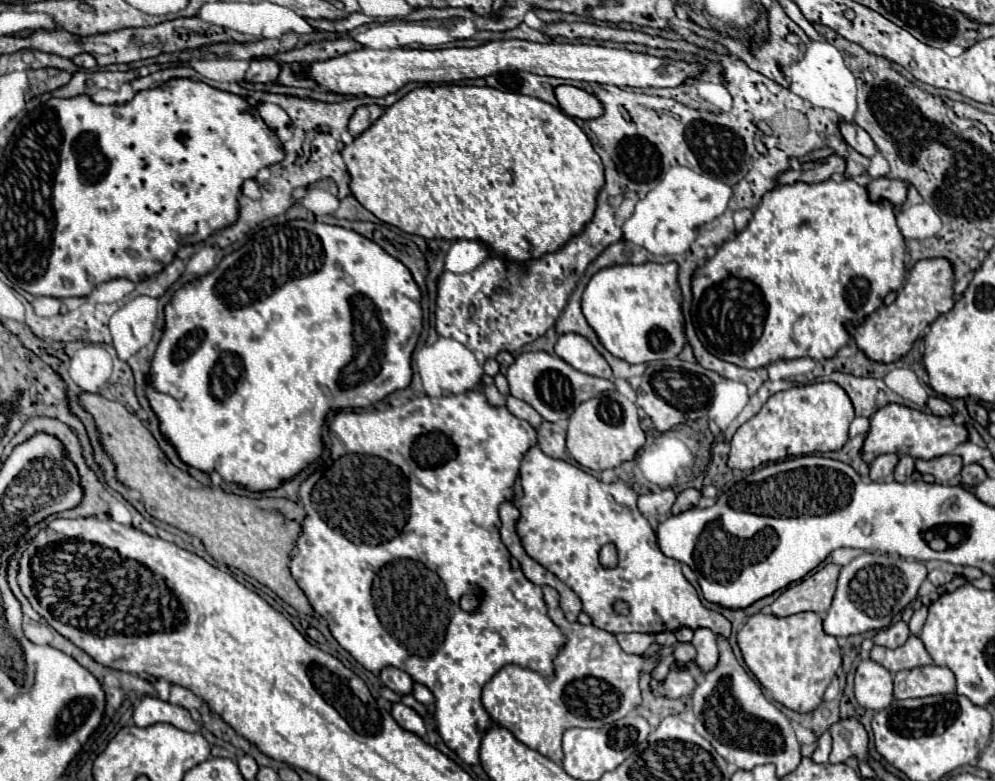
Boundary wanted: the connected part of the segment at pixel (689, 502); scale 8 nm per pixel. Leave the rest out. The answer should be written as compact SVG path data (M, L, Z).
M684 489L684 491L678 495L678 499L676 499L674 507L672 507L672 513L688 511L688 509L694 505L694 501L700 501L700 499L702 499L702 493L700 493L698 489Z

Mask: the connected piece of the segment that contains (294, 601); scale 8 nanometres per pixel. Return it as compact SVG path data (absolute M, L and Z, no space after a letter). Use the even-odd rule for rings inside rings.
M82 393L80 401L94 415L102 433L102 443L116 461L118 479L142 493L142 503L152 517L202 539L206 551L216 561L254 577L296 611L316 615L288 569L290 551L302 531L302 507L288 499L252 499L224 493L222 487L206 487L190 473L172 465L140 417L130 413L122 403L110 401L98 393Z

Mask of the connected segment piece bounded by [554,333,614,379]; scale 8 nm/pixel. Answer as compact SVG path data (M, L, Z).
M578 333L560 335L554 345L554 353L582 373L588 373L594 377L604 377L604 379L614 377L606 359L596 351L596 347L586 337L578 335Z

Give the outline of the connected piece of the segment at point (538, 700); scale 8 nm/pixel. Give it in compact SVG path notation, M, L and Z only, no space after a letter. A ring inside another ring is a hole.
M544 587L544 599L548 603L550 619L564 631L568 643L554 659L556 677L544 681L536 671L528 671L516 665L500 669L482 691L482 703L494 725L508 729L520 743L538 751L540 755L560 763L562 735L570 727L602 727L614 723L636 709L642 701L638 677L642 671L652 671L656 657L628 655L618 645L616 637L594 625L580 625L566 621L558 607L558 591Z

